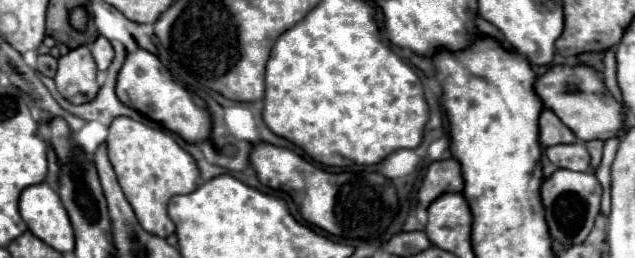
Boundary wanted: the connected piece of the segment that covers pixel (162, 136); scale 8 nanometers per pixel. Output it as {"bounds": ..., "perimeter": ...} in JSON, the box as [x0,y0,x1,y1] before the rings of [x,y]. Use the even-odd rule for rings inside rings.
{"bounds":[107,116,199,238],"perimeter":[[[119,116],[111,122],[107,152],[123,194],[133,206],[139,224],[159,238],[167,238],[169,234],[173,234],[175,224],[167,214],[167,204],[171,196],[187,194],[197,188],[199,168],[195,158],[187,150],[183,150],[167,130],[153,128],[145,122],[135,122],[127,116]]]}

